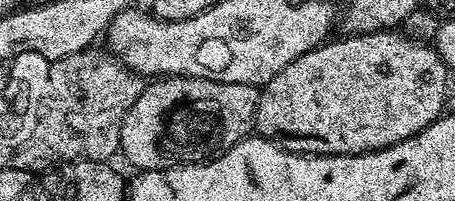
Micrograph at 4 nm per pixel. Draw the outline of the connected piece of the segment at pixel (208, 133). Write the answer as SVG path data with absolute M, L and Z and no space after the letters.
M162 77L150 80L121 124L120 156L125 156L137 171L212 161L218 153L224 153L254 132L258 96L258 86L243 83L208 81L202 77Z

